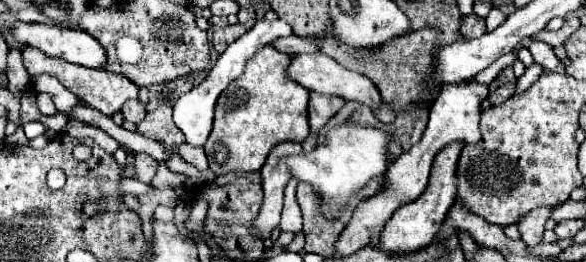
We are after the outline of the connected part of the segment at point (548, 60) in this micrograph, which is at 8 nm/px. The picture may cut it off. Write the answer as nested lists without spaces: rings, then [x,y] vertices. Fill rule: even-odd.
[[[530,39],[530,47],[528,49],[530,49],[534,61],[540,63],[544,69],[554,71],[554,73],[564,73],[564,65],[554,55],[554,51],[552,51],[550,45],[546,45],[544,41],[538,41],[538,39]]]

